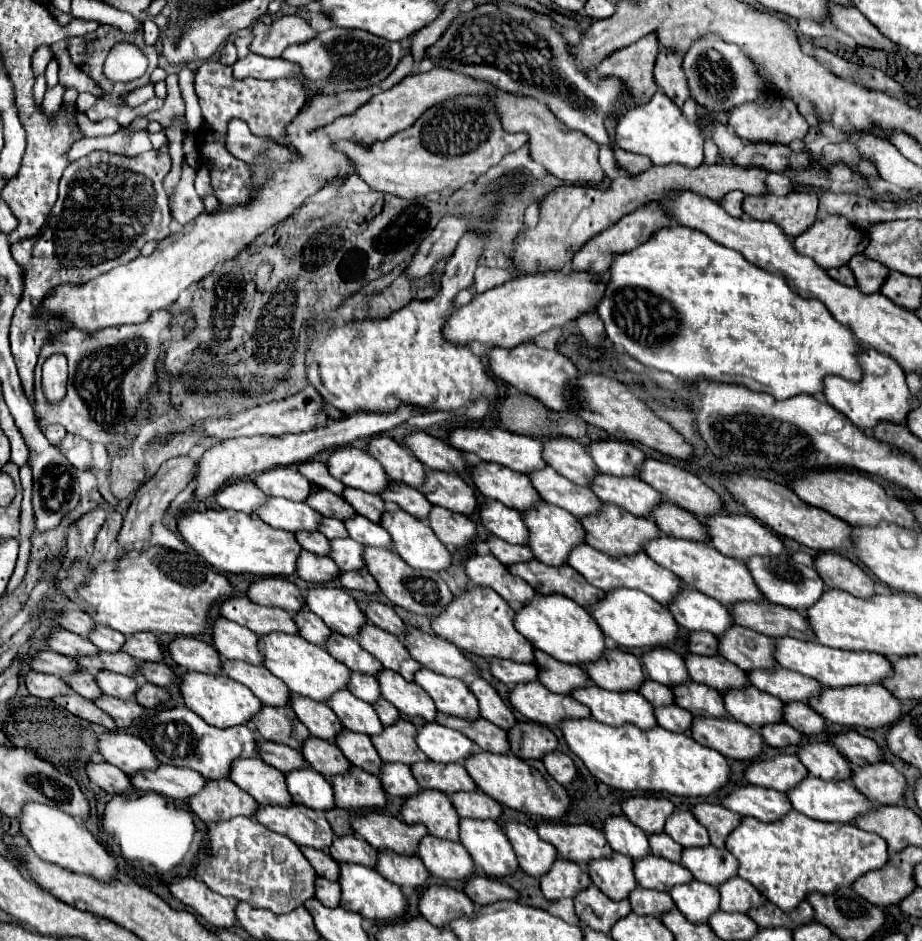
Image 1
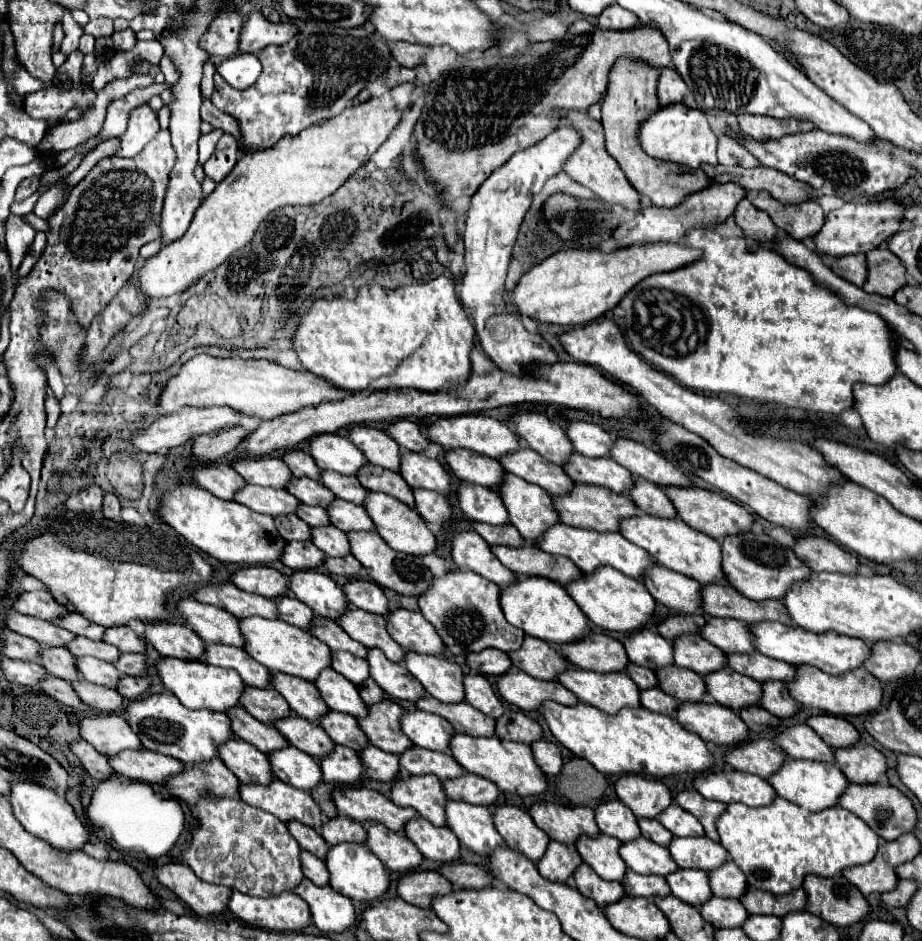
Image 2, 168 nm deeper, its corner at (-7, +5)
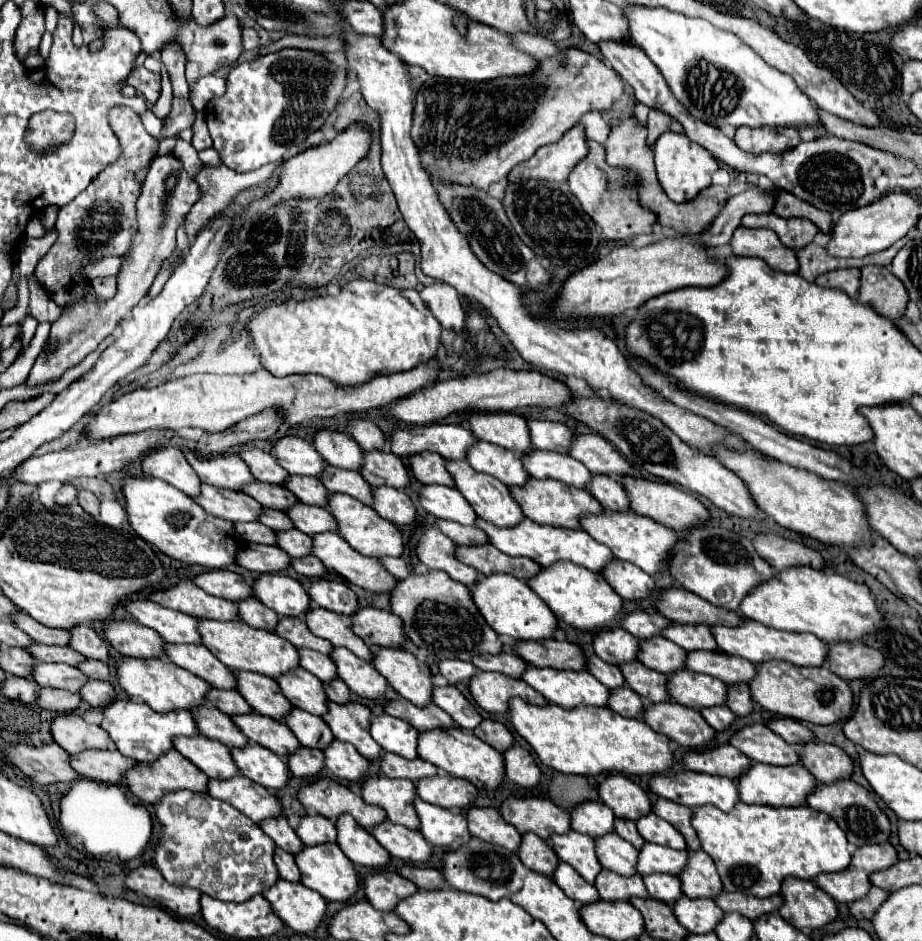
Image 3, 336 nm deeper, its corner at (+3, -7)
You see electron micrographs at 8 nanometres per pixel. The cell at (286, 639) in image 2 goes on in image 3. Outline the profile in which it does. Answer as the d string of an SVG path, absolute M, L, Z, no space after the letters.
M199 621L199 633L203 637L203 645L233 671L253 671L271 679L279 679L281 675L287 675L301 667L295 645L277 637L271 631L253 629L243 621Z

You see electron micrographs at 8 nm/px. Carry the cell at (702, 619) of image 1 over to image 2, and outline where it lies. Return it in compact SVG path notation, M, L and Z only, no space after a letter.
M659 563L643 575L643 585L655 601L677 613L701 613L701 585L695 579L683 577Z

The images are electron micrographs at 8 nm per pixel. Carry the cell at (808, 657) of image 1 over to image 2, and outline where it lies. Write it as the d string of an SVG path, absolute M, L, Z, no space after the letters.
M763 621L755 625L747 625L751 633L755 635L755 649L767 657L797 665L797 663L809 663L817 669L839 675L851 669L857 669L863 665L863 661L869 657L871 649L867 643L855 639L855 637L843 637L839 633L809 633L807 629L799 625L783 625L779 621Z

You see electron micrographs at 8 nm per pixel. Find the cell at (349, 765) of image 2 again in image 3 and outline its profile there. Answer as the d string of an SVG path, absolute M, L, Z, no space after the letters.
M301 747L301 751L287 757L287 765L295 777L315 779L325 769L325 755L319 749Z

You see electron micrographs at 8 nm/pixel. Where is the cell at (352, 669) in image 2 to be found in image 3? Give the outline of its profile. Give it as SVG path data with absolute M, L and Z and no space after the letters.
M301 649L301 667L307 669L309 673L313 673L315 677L319 677L323 683L329 683L333 679L337 679L337 665L333 663L333 659L329 655L311 651L311 649Z

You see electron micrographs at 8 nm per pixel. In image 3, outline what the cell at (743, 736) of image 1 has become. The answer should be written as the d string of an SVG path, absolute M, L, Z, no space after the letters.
M657 703L643 711L643 719L671 741L687 747L701 749L715 739L715 729L703 719L701 713L679 703Z

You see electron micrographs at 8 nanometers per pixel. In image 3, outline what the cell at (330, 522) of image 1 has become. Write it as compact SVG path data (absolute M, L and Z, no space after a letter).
M265 509L265 517L261 517L261 523L265 523L271 529L277 529L277 531L295 529L293 521L289 521L289 515L285 511L277 511L277 509Z

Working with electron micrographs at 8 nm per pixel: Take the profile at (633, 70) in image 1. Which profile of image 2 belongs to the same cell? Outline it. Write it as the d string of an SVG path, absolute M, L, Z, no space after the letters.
M621 59L611 75L609 75L609 89L603 99L603 127L605 127L605 145L609 155L619 163L623 173L627 175L629 183L645 197L653 201L653 205L659 207L675 207L683 197L689 197L695 191L701 191L703 187L707 189L713 181L701 171L689 171L681 169L673 163L667 161L657 161L655 157L649 157L643 153L643 147L639 145L637 131L639 131L639 121L645 121L655 109L659 109L657 103L657 79L659 71L655 67L643 65L641 61L627 61Z

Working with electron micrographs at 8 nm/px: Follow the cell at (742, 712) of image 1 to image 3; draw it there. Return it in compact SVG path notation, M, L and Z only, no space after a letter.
M689 669L673 673L667 679L667 687L679 705L691 707L695 711L719 707L727 701L727 685L723 681L703 673L693 673Z

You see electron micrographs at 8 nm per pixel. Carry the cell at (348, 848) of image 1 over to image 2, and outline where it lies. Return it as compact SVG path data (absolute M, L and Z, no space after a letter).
M337 815L333 819L327 819L321 825L321 837L329 845L337 845L343 841L365 843L365 829L359 821L353 821L351 817L345 817L345 815Z

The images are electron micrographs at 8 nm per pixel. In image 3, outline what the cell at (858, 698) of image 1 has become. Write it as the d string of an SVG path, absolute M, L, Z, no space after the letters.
M769 661L769 665L759 665L757 677L749 683L749 687L753 699L761 707L795 721L833 725L837 721L845 721L853 713L853 693L849 683L827 667L797 669L795 665L785 665L785 661Z

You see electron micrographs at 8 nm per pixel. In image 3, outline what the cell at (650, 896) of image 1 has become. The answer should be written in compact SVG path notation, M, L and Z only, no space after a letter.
M603 869L597 875L595 887L597 887L601 899L605 899L605 901L629 901L631 897L641 897L641 899L649 897L641 875L627 879L627 877L621 877L617 873L609 873L607 869Z

